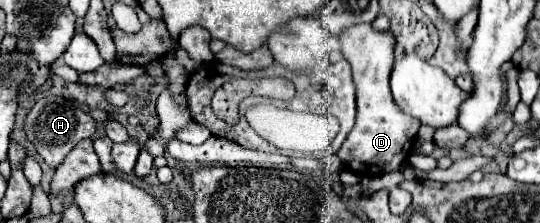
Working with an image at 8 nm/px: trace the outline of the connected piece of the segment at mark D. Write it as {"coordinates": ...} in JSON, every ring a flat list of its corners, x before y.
{"coordinates":[[356,25,340,35,340,51,352,65,356,85,356,125,336,155,354,173,378,175,396,171,408,159,420,123,416,123,412,115,404,115,390,93,388,77,394,65,394,37,392,33,378,33,370,25]]}

